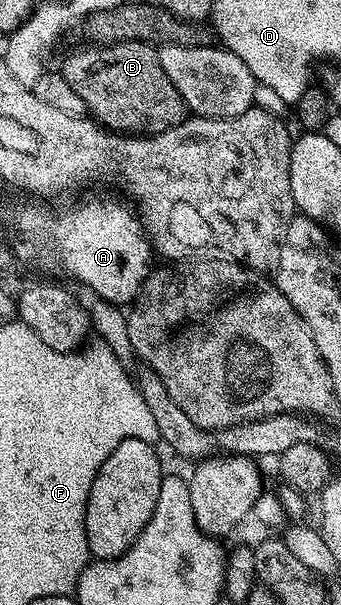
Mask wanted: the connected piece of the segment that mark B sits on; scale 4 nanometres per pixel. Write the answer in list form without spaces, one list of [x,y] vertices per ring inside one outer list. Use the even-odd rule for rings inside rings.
[[[113,42],[110,46],[85,44],[82,50],[73,50],[62,60],[59,73],[83,100],[86,111],[110,131],[126,136],[161,134],[172,126],[181,125],[187,117],[185,102],[171,80],[167,80],[167,72],[163,72],[159,64],[157,50],[148,42]]]

